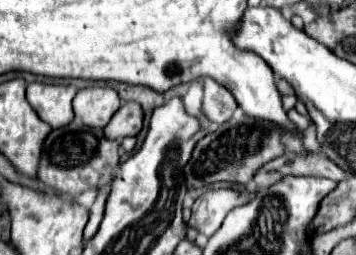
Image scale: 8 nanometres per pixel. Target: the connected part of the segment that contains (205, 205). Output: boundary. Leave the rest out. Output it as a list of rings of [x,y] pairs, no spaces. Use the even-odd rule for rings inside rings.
[[[208,189],[202,197],[196,199],[188,225],[206,237],[212,237],[220,229],[224,217],[234,207],[250,201],[252,197],[254,193],[250,191],[244,191],[244,195],[240,195],[234,189]]]

